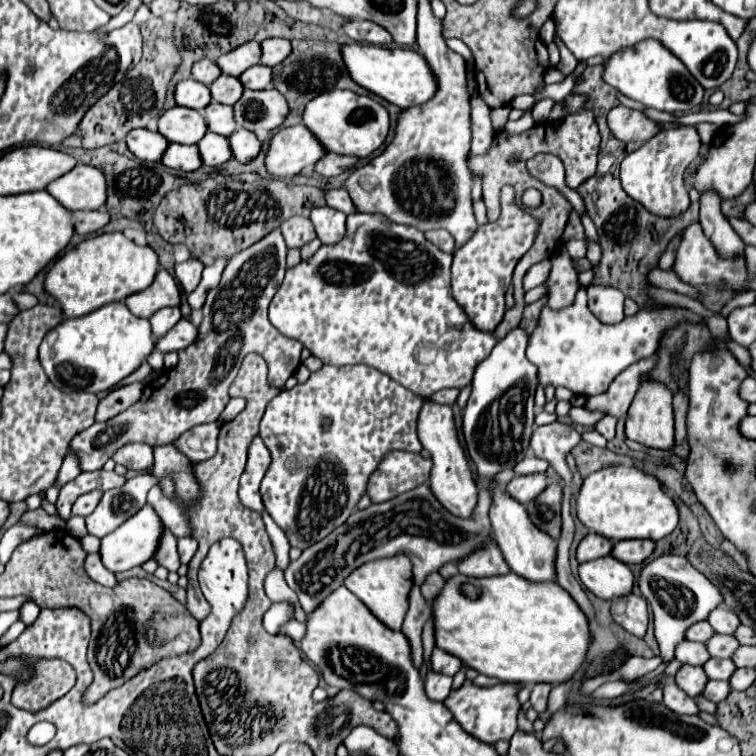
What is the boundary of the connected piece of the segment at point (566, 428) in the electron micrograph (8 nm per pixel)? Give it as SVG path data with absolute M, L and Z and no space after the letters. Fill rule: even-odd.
M553 422L547 426L539 426L533 432L531 438L531 450L537 458L547 460L559 476L565 480L565 484L571 482L571 470L565 464L565 454L571 452L571 448L581 440L581 434L575 426Z

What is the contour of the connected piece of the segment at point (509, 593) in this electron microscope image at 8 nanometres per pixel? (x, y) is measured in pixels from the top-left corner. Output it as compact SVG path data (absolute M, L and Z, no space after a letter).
M515 572L491 578L455 574L431 602L431 614L437 648L501 682L561 684L587 660L589 622L559 584L531 584Z

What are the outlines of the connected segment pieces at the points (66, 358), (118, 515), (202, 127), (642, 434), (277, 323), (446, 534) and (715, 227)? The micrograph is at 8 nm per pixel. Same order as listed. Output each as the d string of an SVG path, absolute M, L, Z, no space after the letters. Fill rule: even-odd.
M111 302L81 318L67 318L47 332L39 360L49 380L63 392L103 392L117 386L153 352L155 338L149 320L129 312L125 302Z
M135 476L127 480L121 490L107 490L91 516L87 516L89 534L103 538L115 528L119 528L125 520L129 520L135 512L139 512L147 504L147 492L157 484L153 476Z
M173 106L159 118L159 134L175 144L197 144L205 132L207 124L201 112Z
M649 378L643 380L627 412L625 436L655 450L671 450L675 444L671 400L667 388L651 384Z
M355 212L355 214L347 216L347 234L345 234L345 238L339 244L333 244L333 246L325 246L323 244L311 258L301 260L293 268L287 268L285 280L283 280L281 288L277 290L275 298L271 300L269 320L271 320L271 324L281 334L303 342L305 348L309 348L311 354L321 358L325 364L331 364L331 366L355 366L355 364L371 366L371 368L387 374L391 380L403 384L407 390L419 394L421 398L427 398L429 394L433 394L437 390L443 390L443 388L457 388L457 390L461 390L461 388L471 384L473 368L483 358L489 356L489 352L493 350L497 340L489 332L479 332L477 328L471 328L471 322L467 320L467 316L463 316L463 310L459 308L459 304L455 304L455 300L451 296L451 282L449 282L451 260L453 260L451 254L445 254L439 248L435 248L431 242L427 242L423 232L419 232L417 228L395 224L395 222L391 224L391 220L387 220L383 214L359 214L359 212Z
M427 482L419 488L399 494L395 500L371 504L365 510L357 510L343 526L335 528L321 542L303 550L303 554L287 566L285 580L291 590L297 592L305 612L317 608L327 598L327 594L339 588L343 580L361 564L395 554L409 556L413 564L415 584L423 584L427 574L439 570L445 562L457 562L479 548L483 542L487 542L491 528L489 520L485 520L485 514L489 514L491 498L489 492L485 492L487 490L483 490L479 496L479 506L473 520L463 520L447 512L433 496Z
M707 190L701 194L701 210L699 210L699 222L703 226L703 232L711 238L715 248L723 258L739 256L743 254L743 240L739 234L729 226L721 212L721 198L715 190Z

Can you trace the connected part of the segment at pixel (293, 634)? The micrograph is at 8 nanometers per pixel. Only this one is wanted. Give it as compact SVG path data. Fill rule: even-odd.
M294 617L287 622L285 625L283 625L278 634L287 634L289 635L293 640L296 642L300 642L301 638L305 635L305 624L299 624Z

